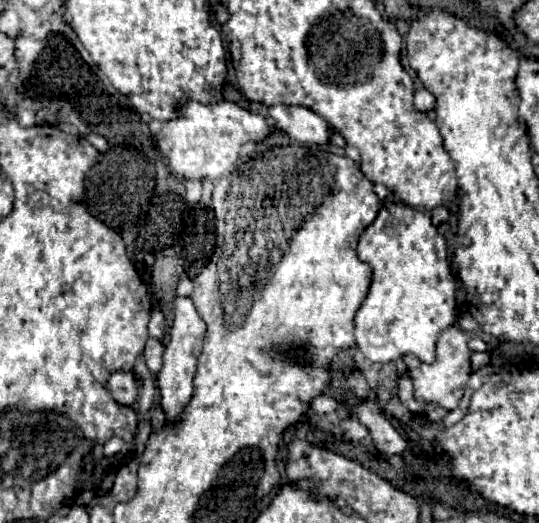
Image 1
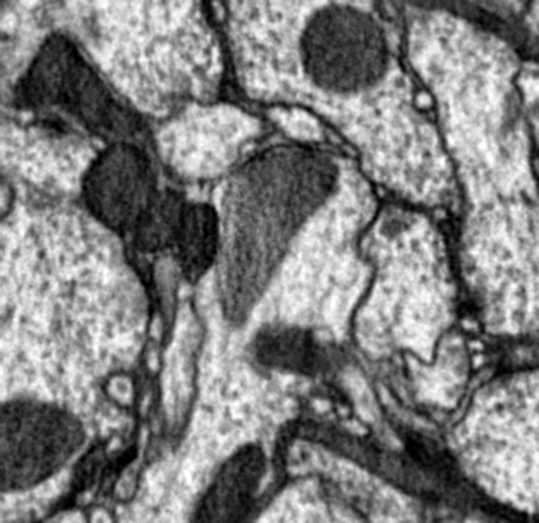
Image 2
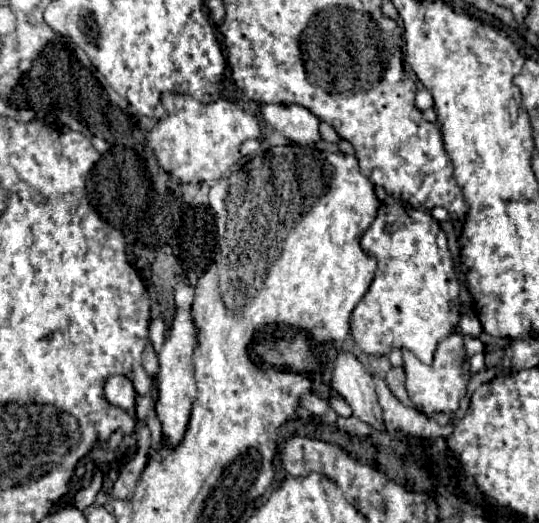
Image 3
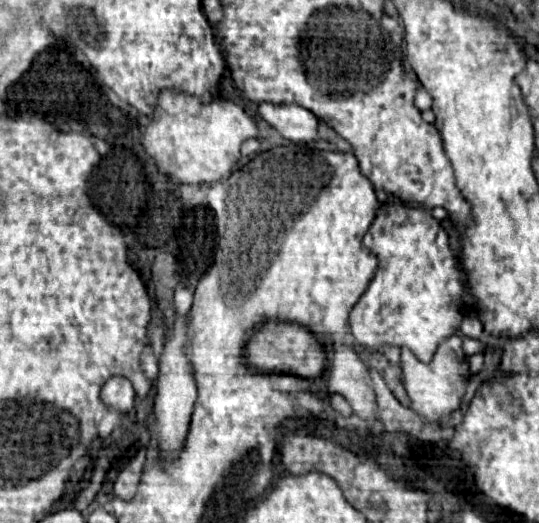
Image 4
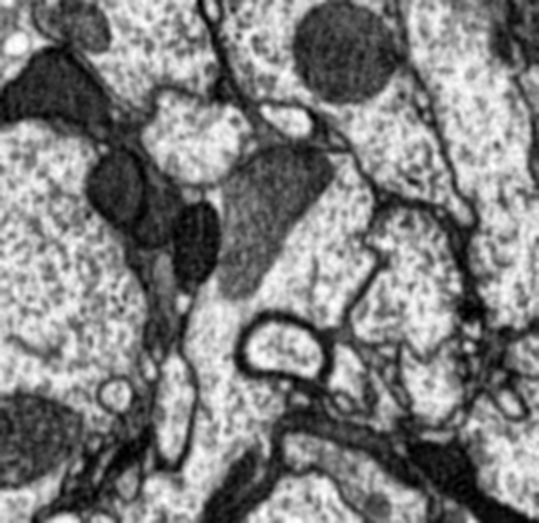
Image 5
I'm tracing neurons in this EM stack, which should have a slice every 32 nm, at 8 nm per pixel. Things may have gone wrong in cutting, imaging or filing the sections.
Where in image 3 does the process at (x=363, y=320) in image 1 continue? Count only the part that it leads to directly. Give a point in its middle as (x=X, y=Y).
(x=415, y=301)

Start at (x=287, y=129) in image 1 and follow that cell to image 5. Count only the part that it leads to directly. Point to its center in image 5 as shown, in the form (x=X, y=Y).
(x=293, y=122)

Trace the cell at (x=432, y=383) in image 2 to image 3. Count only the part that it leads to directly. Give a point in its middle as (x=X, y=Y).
(x=439, y=387)

